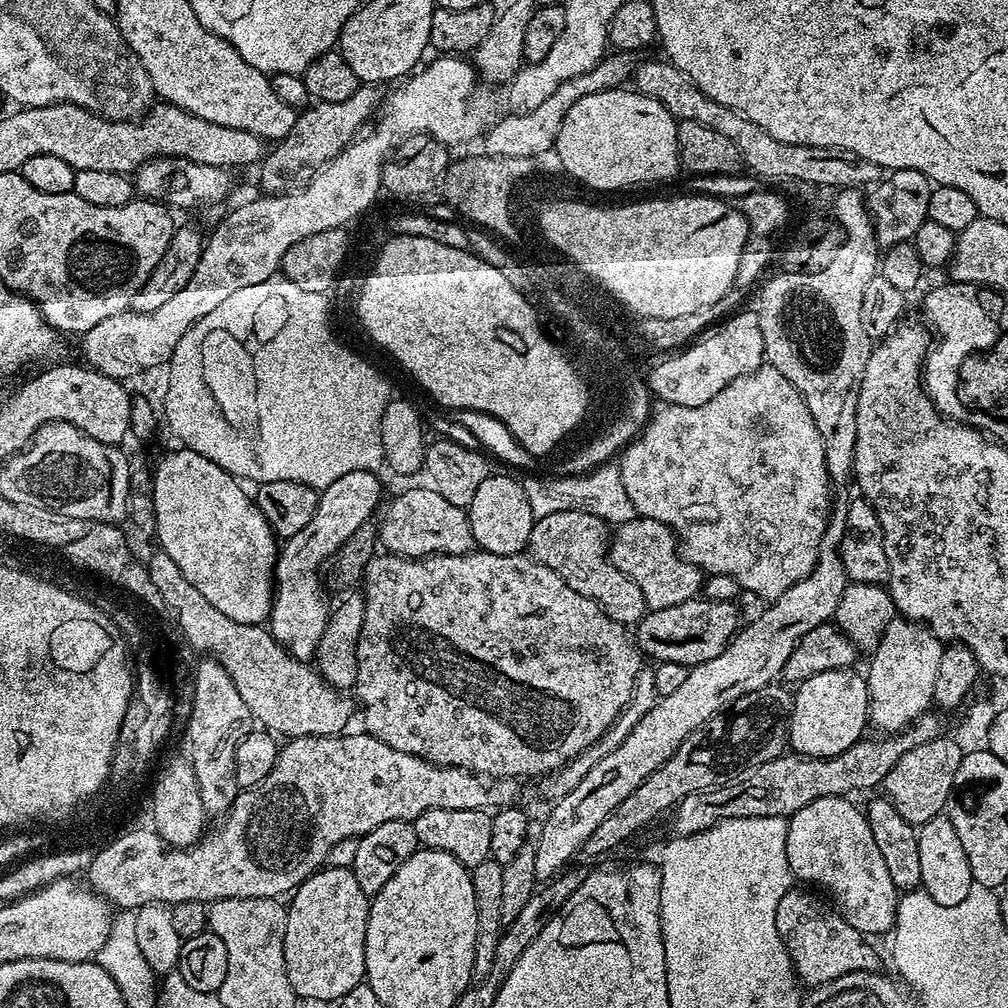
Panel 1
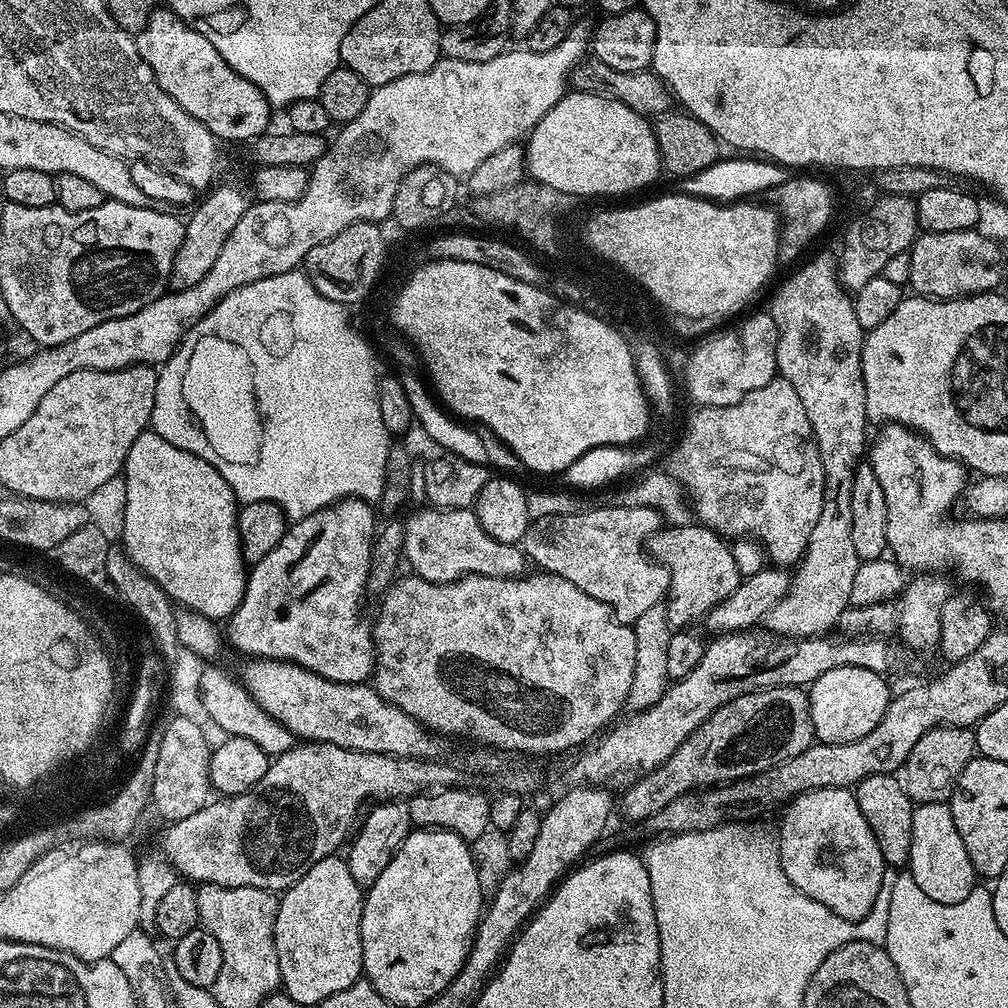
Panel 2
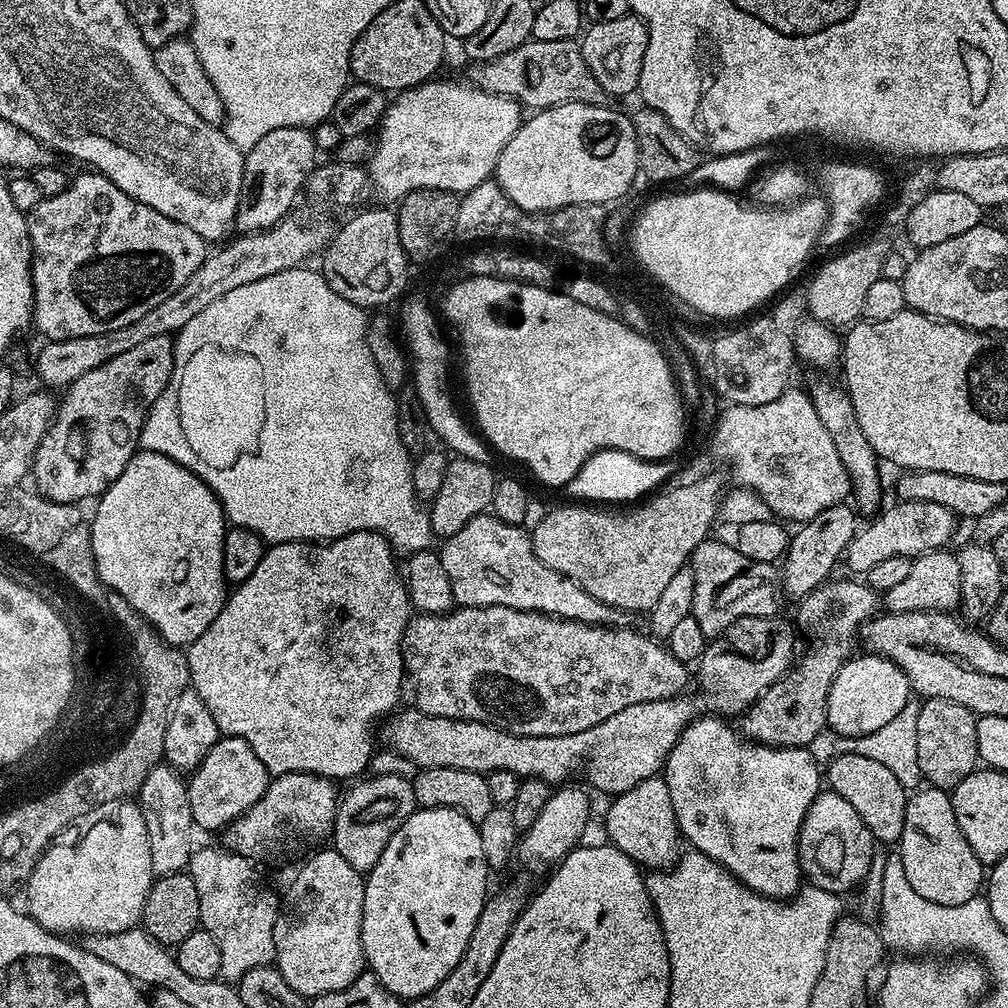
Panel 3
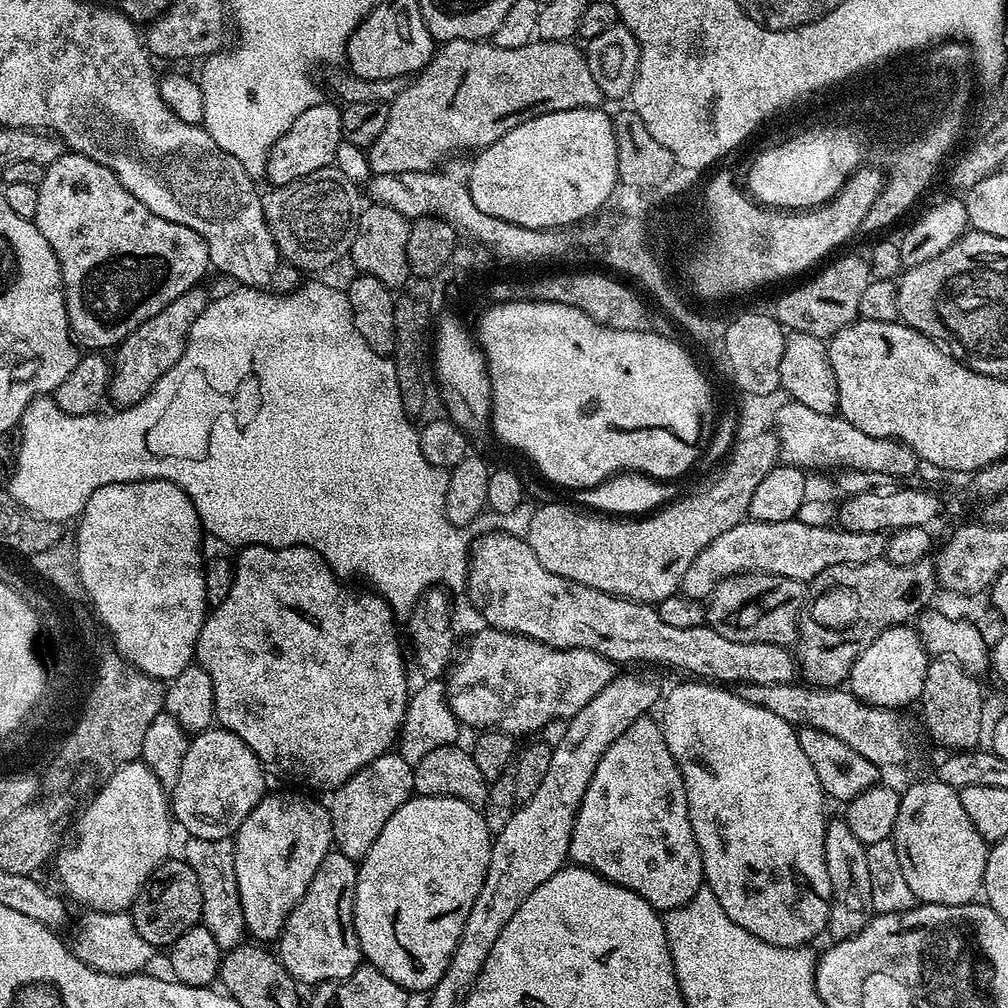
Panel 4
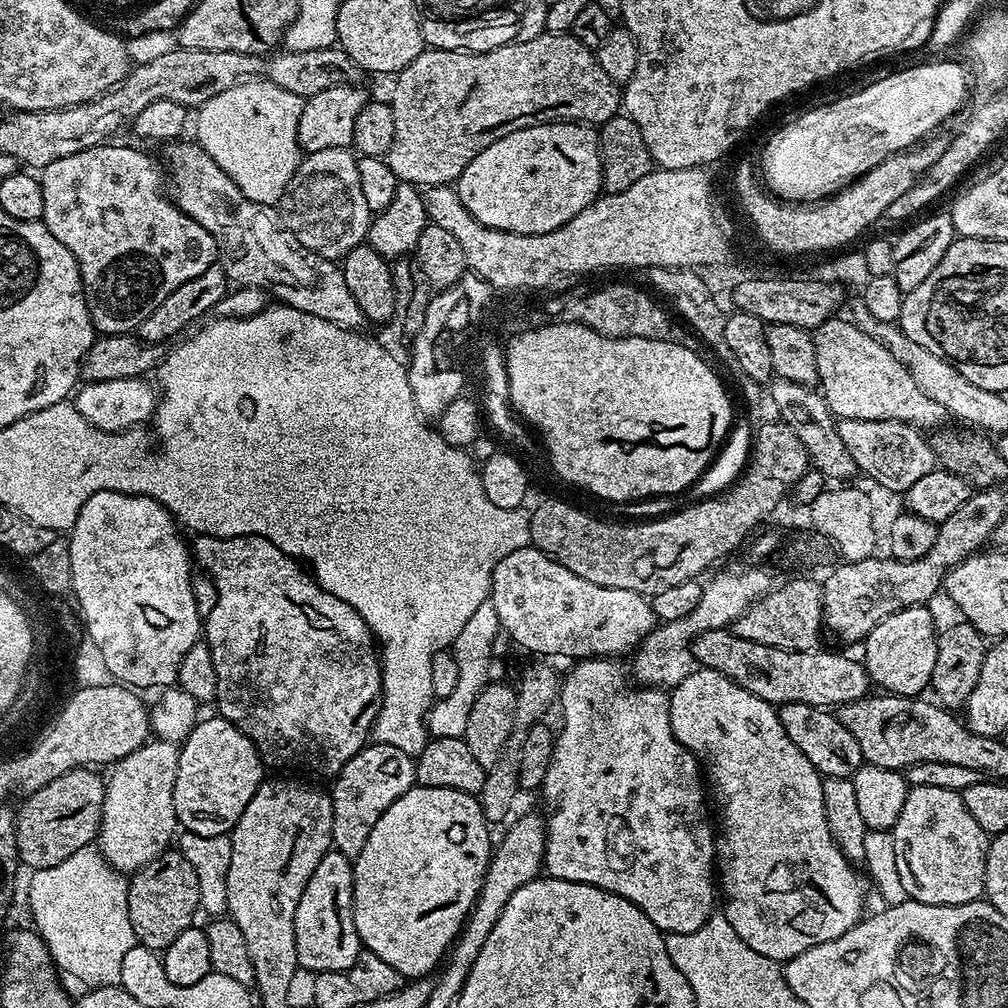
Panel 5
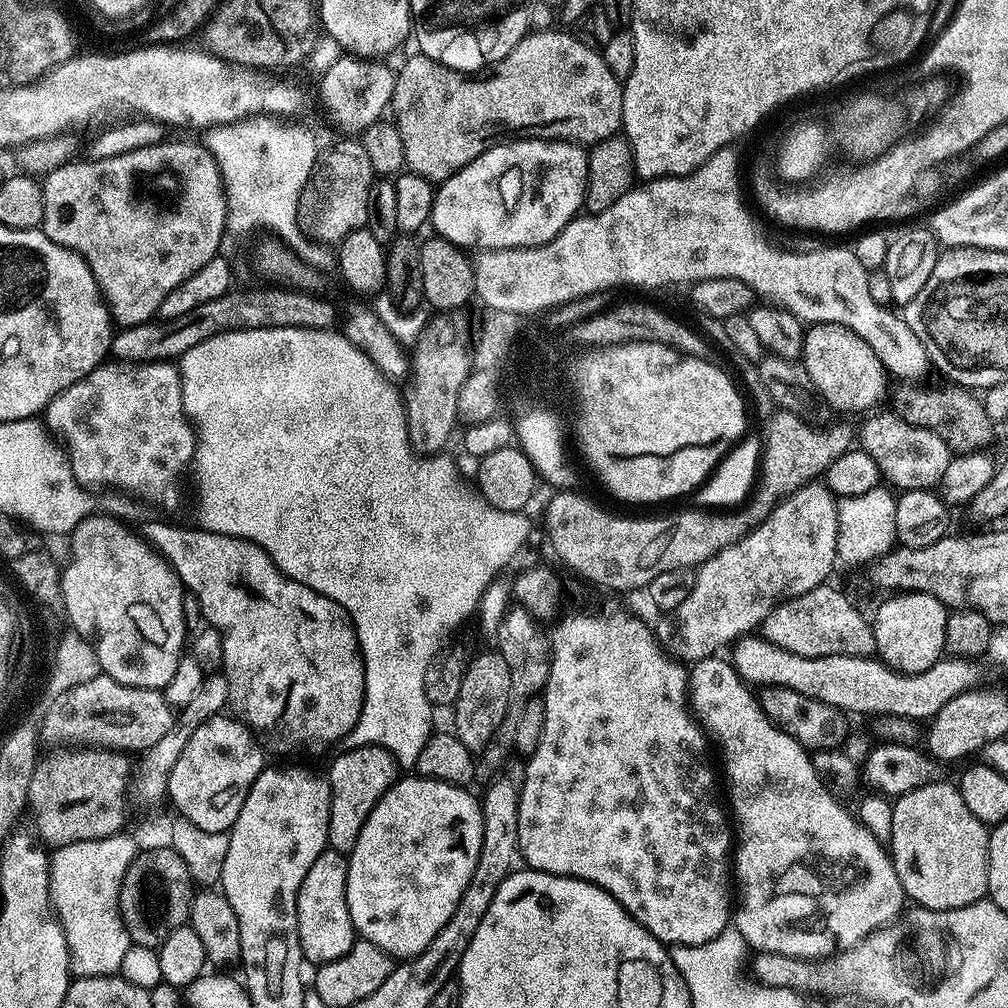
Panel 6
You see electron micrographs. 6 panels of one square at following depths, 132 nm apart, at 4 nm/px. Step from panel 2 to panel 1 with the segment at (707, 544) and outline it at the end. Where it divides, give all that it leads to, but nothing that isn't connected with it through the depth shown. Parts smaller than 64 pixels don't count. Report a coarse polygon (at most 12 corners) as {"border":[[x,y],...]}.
{"border":[[637,515],[615,525],[613,566],[649,609],[697,599],[706,580],[676,534]]}

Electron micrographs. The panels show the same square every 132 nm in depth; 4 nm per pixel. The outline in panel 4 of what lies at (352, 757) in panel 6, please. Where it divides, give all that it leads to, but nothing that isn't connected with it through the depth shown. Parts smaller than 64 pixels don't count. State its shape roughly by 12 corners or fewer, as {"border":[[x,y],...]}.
{"border":[[374,758],[330,803],[335,851],[360,861],[414,793],[413,765]]}

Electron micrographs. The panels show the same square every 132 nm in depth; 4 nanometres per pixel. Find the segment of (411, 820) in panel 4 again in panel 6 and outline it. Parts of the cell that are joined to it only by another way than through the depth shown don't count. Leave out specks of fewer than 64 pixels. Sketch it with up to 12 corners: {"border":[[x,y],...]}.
{"border":[[397,779],[347,853],[361,940],[422,954],[482,850],[480,800]]}

